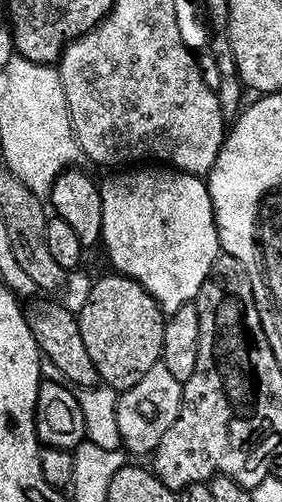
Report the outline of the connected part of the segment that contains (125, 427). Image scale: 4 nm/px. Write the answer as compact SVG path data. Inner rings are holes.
M160 364L153 367L137 387L126 390L118 398L116 423L128 454L150 453L151 455L162 446L161 439L172 432L181 416L184 389L185 386L179 382L179 377L175 377L175 373L165 371L165 367ZM171 385L175 385L175 393L171 393L171 397L167 397L167 389L171 389Z

